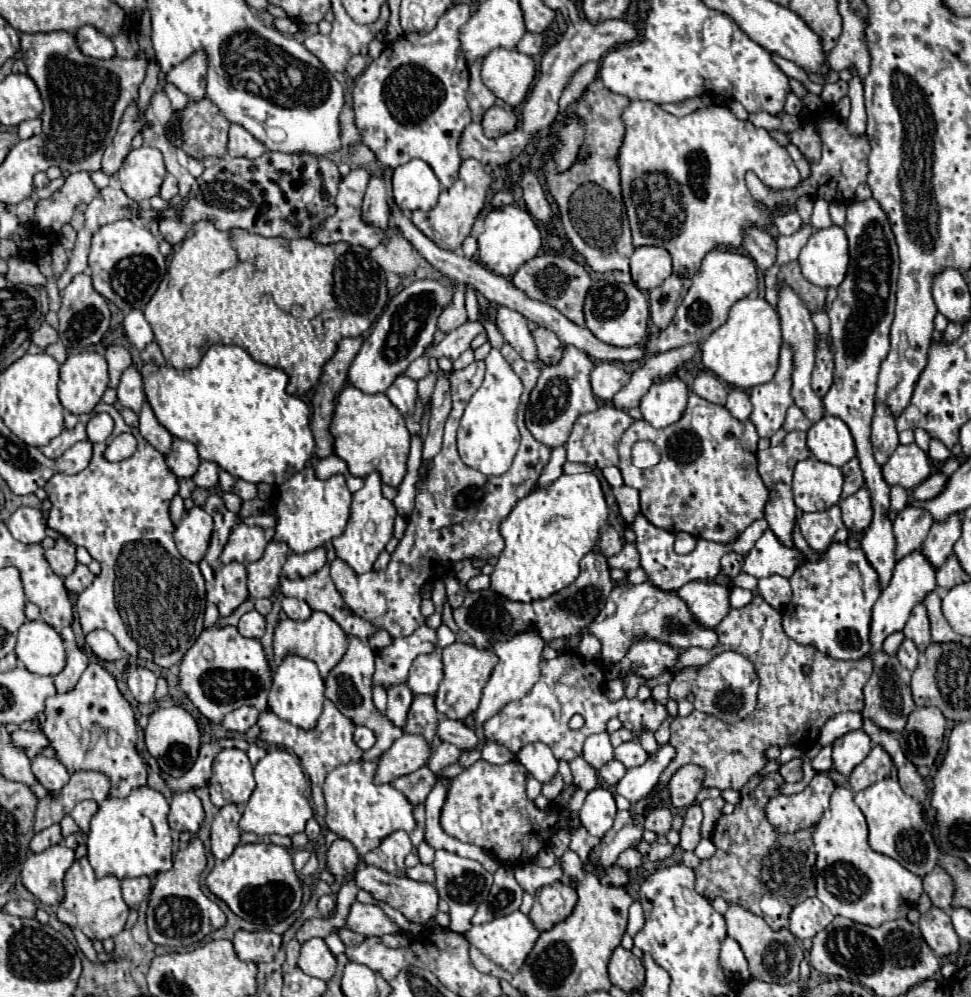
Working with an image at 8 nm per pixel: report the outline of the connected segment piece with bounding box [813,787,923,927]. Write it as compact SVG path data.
M837 787L831 795L831 813L825 813L817 823L817 831L813 833L815 851L817 851L817 899L823 901L833 915L847 917L855 923L863 923L869 927L879 927L889 919L905 917L907 911L919 901L923 893L923 877L911 873L897 861L891 861L887 855L875 853L867 843L867 823L861 809L853 803L853 793L845 787Z

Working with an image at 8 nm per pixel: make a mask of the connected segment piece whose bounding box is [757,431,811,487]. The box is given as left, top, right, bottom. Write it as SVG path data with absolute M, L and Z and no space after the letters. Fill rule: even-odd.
M791 431L791 433L787 433L787 437L783 439L781 445L769 447L767 451L757 453L759 475L767 487L771 487L777 481L791 483L795 463L811 457L805 439L807 439L805 431Z

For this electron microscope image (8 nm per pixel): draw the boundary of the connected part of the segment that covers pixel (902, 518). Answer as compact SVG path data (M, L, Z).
M907 505L893 523L893 533L897 539L897 559L919 549L933 525L933 517L927 509Z

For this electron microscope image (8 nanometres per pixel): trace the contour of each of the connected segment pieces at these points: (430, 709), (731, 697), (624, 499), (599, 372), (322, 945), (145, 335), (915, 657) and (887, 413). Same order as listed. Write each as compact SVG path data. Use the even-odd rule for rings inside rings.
M415 695L413 703L409 707L405 731L423 735L429 743L433 743L435 735L437 735L437 717L439 717L439 713L435 711L433 697L431 695Z
M725 651L715 655L707 665L681 669L669 685L669 697L681 701L683 697L693 695L695 697L693 705L697 711L713 715L725 723L737 723L751 715L753 709L757 707L757 689L759 675L753 663L735 651Z
M621 485L617 489L613 489L615 499L619 503L619 511L621 517L631 525L635 521L635 517L641 513L641 505L639 505L639 491L629 487L629 485Z
M601 361L595 365L595 369L591 373L593 393L595 393L595 397L599 397L603 401L611 401L615 397L615 393L619 393L627 383L629 383L629 375L619 363Z
M315 937L315 939L309 939L303 943L297 965L311 977L319 977L323 981L329 981L337 969L335 955L331 953L325 939L321 939L321 937Z
M133 309L125 315L123 328L127 333L127 339L141 351L145 349L145 345L149 345L153 341L153 331L149 327L149 323L143 317L143 311Z
M905 639L897 651L897 657L909 671L913 671L917 667L917 661L919 661L919 649L911 639Z
M887 403L875 405L875 417L873 417L873 427L871 427L871 443L873 443L873 453L875 453L879 465L883 465L899 445L897 429L895 429L895 417L893 417L891 409L887 407Z

